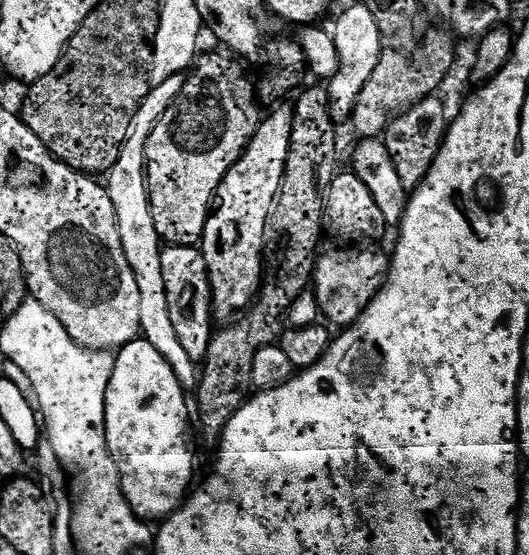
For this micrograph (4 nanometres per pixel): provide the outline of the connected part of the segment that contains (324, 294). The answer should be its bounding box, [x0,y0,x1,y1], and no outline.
[312,246,391,326]

